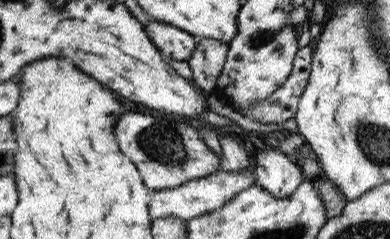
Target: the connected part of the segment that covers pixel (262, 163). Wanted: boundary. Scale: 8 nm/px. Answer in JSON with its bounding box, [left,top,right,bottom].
[254,148,304,198]

